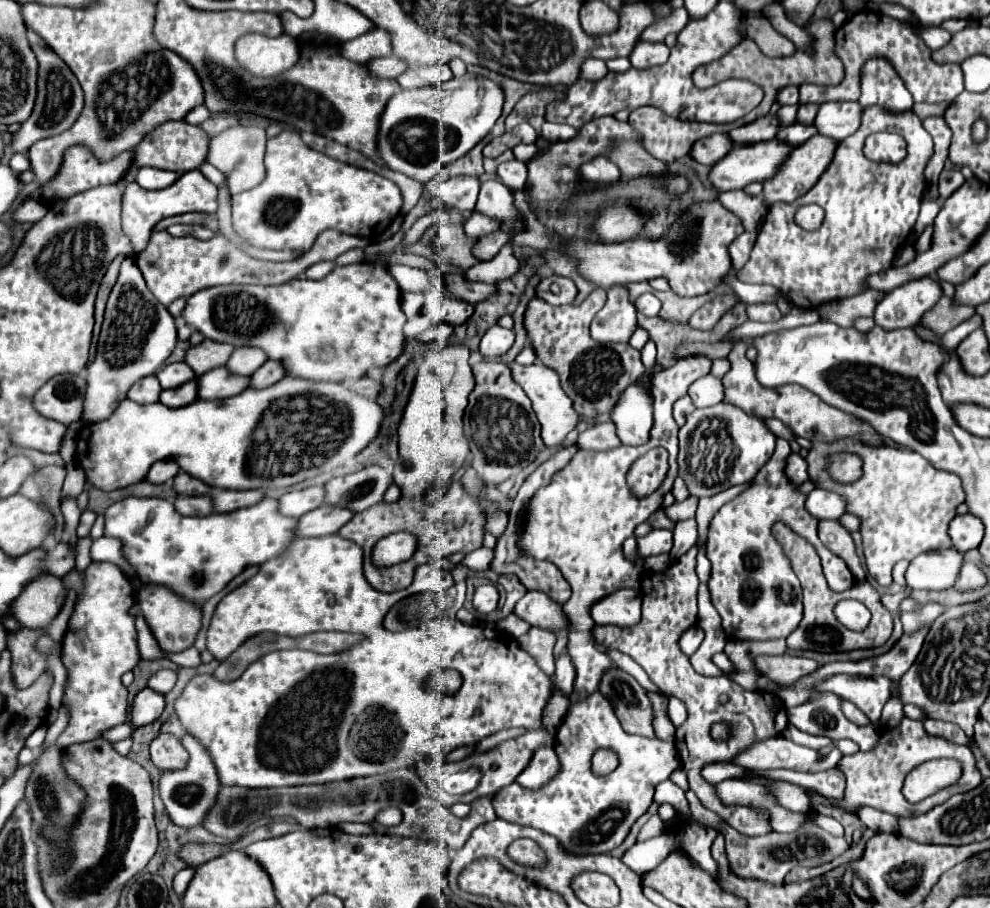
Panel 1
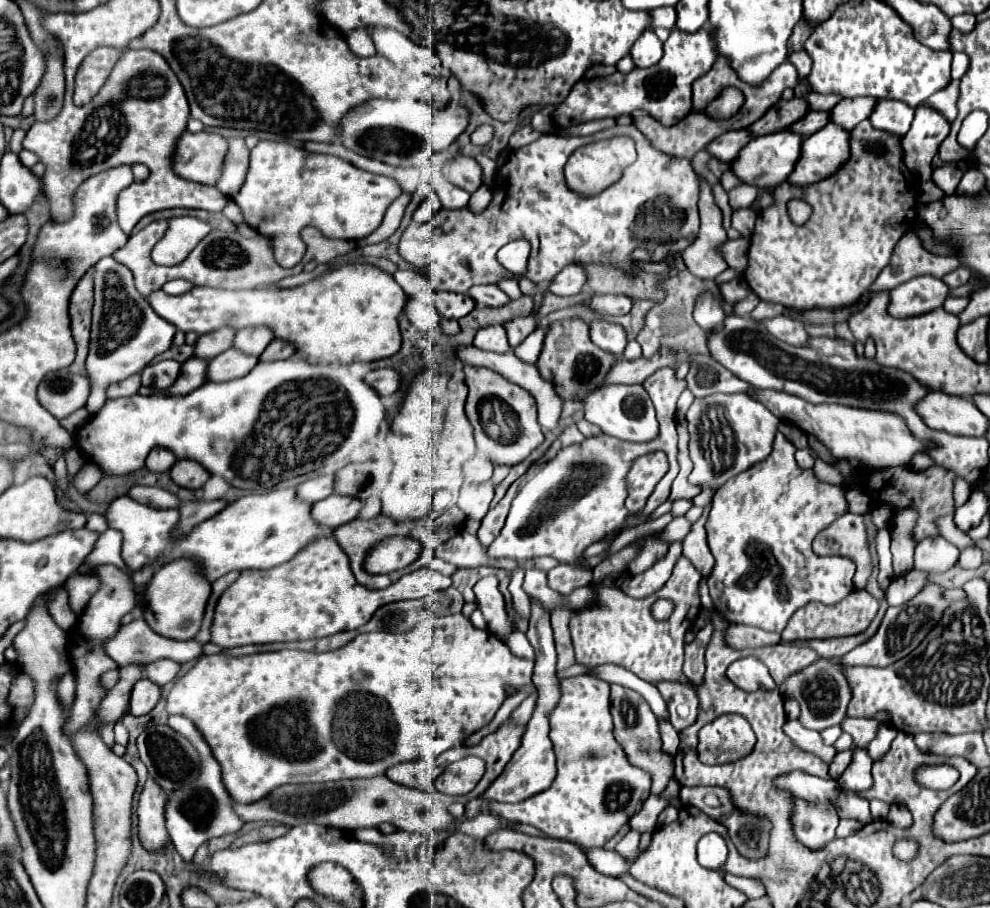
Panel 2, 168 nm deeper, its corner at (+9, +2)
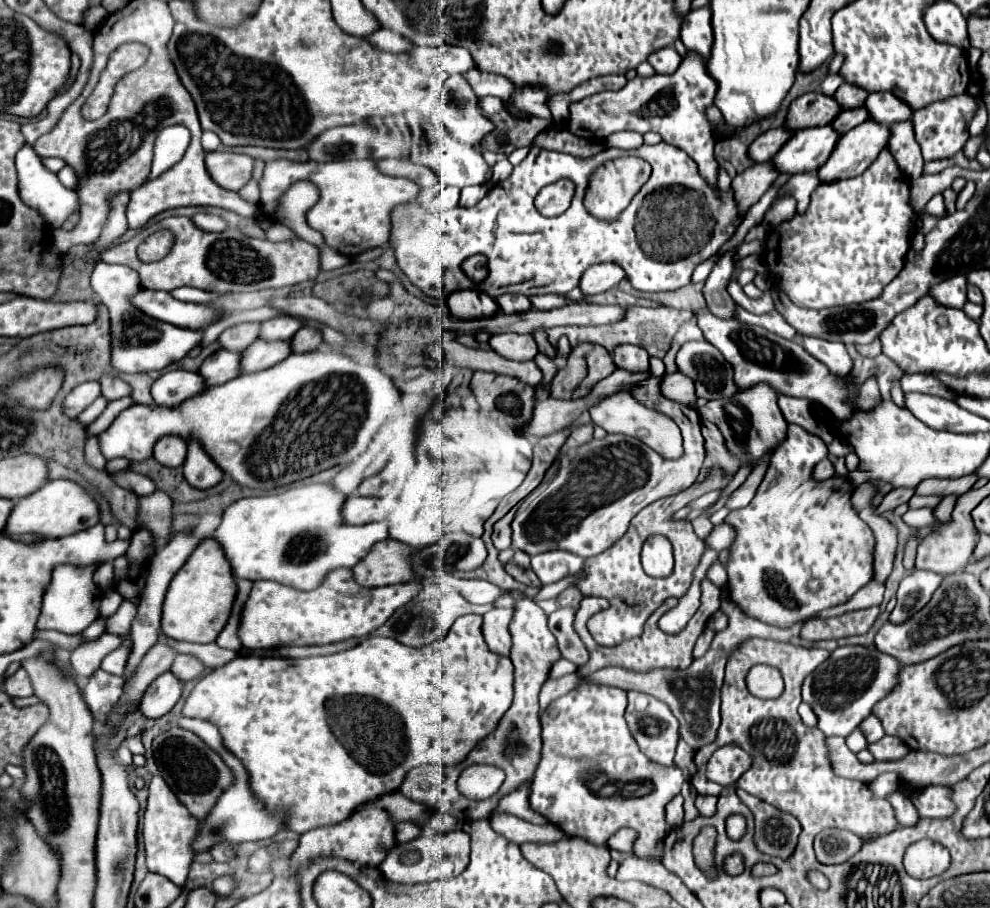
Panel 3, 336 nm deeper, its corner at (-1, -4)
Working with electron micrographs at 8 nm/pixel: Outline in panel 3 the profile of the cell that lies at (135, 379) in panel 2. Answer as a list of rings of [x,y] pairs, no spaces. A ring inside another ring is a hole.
[[[103,375],[101,377],[101,387],[103,387],[103,397],[107,401],[115,401],[115,399],[123,399],[123,397],[129,397],[131,395],[131,385],[121,381],[119,377],[115,375]]]

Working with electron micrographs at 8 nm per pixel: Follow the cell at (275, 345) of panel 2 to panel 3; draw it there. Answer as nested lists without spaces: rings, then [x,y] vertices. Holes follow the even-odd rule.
[[[301,327],[293,339],[291,339],[291,353],[307,353],[307,351],[315,351],[315,347],[321,343],[321,335],[315,329],[307,329]]]

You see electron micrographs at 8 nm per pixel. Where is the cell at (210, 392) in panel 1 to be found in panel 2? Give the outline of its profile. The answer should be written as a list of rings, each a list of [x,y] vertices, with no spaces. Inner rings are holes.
[[[231,347],[211,359],[209,369],[207,369],[207,379],[209,381],[231,381],[231,379],[243,377],[257,365],[257,361],[259,361],[257,355],[247,355]]]

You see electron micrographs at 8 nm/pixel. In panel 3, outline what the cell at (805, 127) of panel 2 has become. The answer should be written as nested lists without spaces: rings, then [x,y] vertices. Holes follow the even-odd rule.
[[[857,107],[857,109],[849,109],[849,111],[841,111],[833,121],[831,127],[835,127],[835,131],[839,131],[841,135],[847,133],[849,129],[861,125],[863,121],[867,121],[869,115],[865,111],[865,107]]]

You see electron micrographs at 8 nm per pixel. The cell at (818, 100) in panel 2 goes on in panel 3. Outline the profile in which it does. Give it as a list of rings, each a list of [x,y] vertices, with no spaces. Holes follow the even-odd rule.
[[[845,85],[839,87],[839,91],[835,91],[835,99],[839,99],[839,105],[843,109],[851,109],[851,107],[861,107],[863,101],[867,97],[867,91],[859,89],[859,87],[853,87],[853,85]]]

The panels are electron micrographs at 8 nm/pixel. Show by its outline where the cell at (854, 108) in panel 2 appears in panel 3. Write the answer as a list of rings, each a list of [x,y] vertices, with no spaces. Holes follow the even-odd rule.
[[[887,91],[871,93],[863,107],[867,107],[867,111],[871,111],[871,119],[875,119],[883,125],[907,121],[913,115],[909,105],[905,105],[901,99],[897,99],[893,93],[887,93]]]

